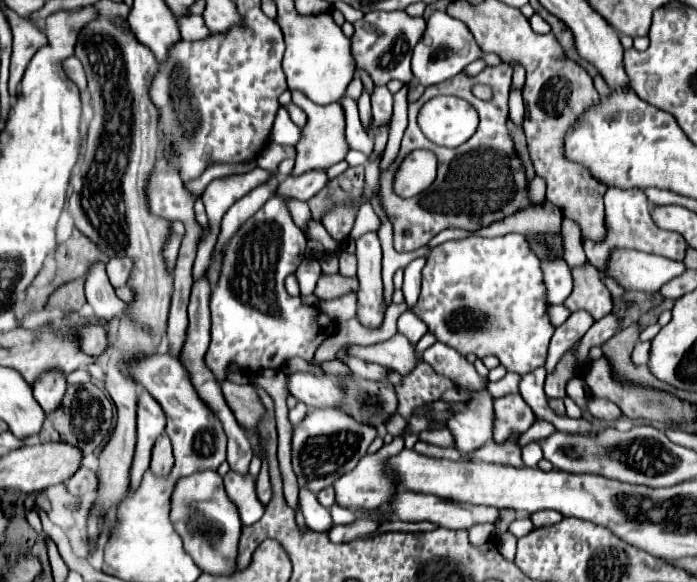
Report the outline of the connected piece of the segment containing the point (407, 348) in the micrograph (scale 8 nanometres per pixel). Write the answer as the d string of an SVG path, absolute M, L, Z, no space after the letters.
M396 333L388 341L368 345L368 347L354 345L348 349L348 357L360 357L364 361L390 367L400 375L406 375L408 371L412 371L412 367L416 367L414 345L408 343L408 339L402 333Z

